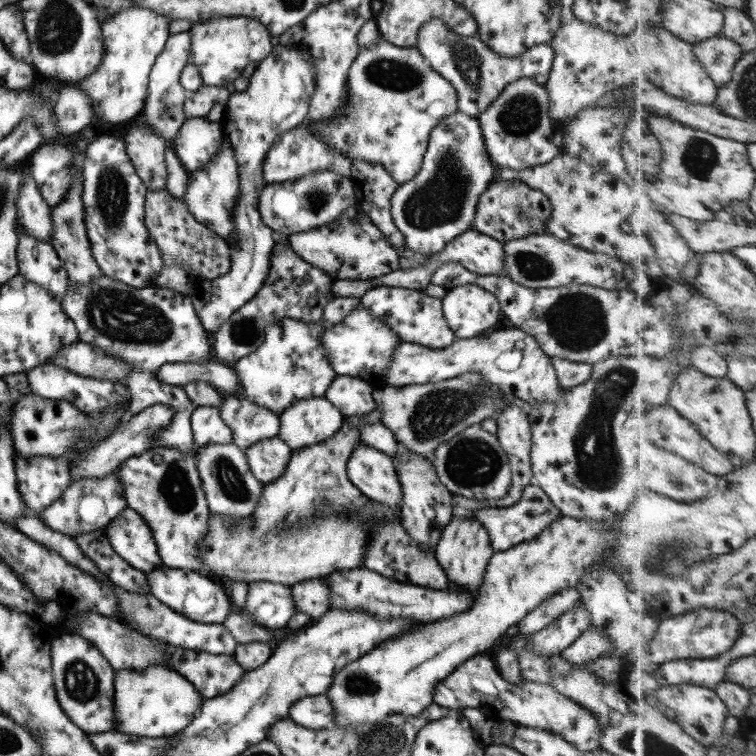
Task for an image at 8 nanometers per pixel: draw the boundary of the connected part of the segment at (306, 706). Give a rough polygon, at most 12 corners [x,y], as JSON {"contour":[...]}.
{"contour":[[326,694],[298,700],[288,716],[304,728],[333,729]]}

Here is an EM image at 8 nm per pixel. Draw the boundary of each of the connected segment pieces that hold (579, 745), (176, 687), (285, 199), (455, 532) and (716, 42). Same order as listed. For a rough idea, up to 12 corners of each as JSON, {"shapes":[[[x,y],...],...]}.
{"shapes":[[[493,654],[436,684],[434,703],[600,748],[598,716],[550,684],[508,684]],[[166,665],[115,671],[116,726],[173,736],[203,699]],[[322,170],[267,183],[258,210],[284,237],[358,204],[350,178]],[[472,514],[452,516],[434,550],[449,584],[477,592],[495,553]],[[724,35],[695,51],[720,87],[732,82],[743,45]]]}

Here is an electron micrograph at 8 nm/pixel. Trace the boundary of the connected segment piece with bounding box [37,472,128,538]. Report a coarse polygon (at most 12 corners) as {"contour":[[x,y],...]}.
{"contour":[[114,472],[71,483],[37,516],[74,538],[128,503]]}

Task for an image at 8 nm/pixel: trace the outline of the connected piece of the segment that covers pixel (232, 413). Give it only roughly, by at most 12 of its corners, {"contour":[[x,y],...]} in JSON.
{"contour":[[226,395],[219,410],[241,449],[279,434],[279,416]]}

